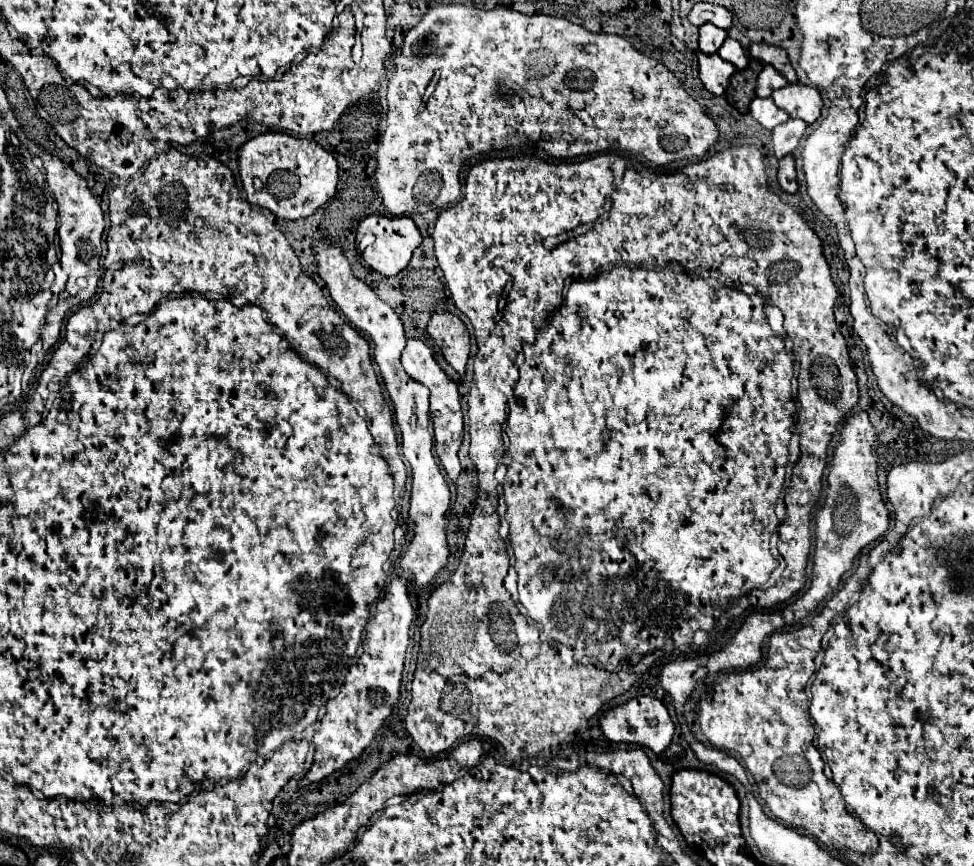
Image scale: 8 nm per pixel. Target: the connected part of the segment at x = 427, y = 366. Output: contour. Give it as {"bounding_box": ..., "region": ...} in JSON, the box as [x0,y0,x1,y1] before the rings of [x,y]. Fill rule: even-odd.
{"bounding_box":[401,339,463,479],"region":[[[409,339],[407,347],[403,349],[403,357],[401,357],[403,369],[419,383],[423,383],[425,387],[429,387],[431,391],[431,407],[429,407],[429,415],[433,419],[433,427],[435,427],[435,453],[439,455],[441,465],[447,471],[449,479],[457,479],[461,465],[457,459],[457,451],[461,447],[461,439],[463,439],[463,417],[461,417],[461,407],[459,407],[459,393],[457,393],[457,385],[445,375],[445,371],[439,367],[439,363],[433,357],[433,351],[421,341],[421,339]]]}

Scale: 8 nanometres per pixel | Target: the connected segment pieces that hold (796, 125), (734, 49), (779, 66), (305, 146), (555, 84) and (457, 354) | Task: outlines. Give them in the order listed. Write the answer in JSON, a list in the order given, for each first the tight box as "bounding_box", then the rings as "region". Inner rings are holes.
[{"bounding_box":[773,119,807,159],"region":[[[789,119],[773,129],[773,143],[775,143],[777,159],[797,149],[801,137],[805,135],[805,129],[807,129],[807,123],[803,123],[801,119]]]},{"bounding_box":[717,37,749,69],"region":[[[731,37],[725,39],[725,43],[721,45],[721,49],[719,49],[717,53],[719,53],[719,57],[723,57],[725,61],[733,63],[737,69],[745,69],[747,63],[749,63],[747,51],[741,47],[739,41],[735,41],[735,39],[731,39]]]},{"bounding_box":[749,43,789,71],"region":[[[757,43],[749,47],[749,55],[765,65],[775,67],[777,71],[783,71],[783,67],[789,63],[789,57],[783,49],[775,47],[775,45],[765,45],[765,43]]]},{"bounding_box":[239,133,339,221],"region":[[[265,133],[253,137],[241,147],[239,177],[251,205],[265,207],[277,217],[289,221],[313,215],[337,193],[339,167],[335,157],[315,141],[295,139],[285,133]]]},{"bounding_box":[375,5,719,217],"region":[[[435,5],[435,7],[431,7],[427,11],[427,15],[423,15],[419,25],[415,25],[407,33],[403,53],[395,59],[395,73],[391,75],[389,87],[387,87],[387,105],[389,105],[387,131],[383,135],[383,143],[379,145],[379,151],[377,151],[379,167],[375,173],[375,181],[379,185],[383,205],[387,207],[389,213],[393,213],[397,217],[411,215],[411,213],[425,213],[429,209],[447,207],[447,205],[455,203],[455,199],[461,197],[459,171],[461,171],[463,163],[469,161],[471,157],[485,155],[495,149],[509,149],[509,147],[513,149],[517,145],[515,143],[517,137],[527,137],[529,141],[537,143],[545,153],[549,153],[551,157],[557,157],[557,159],[571,159],[571,157],[581,157],[581,155],[607,152],[612,150],[613,146],[616,147],[616,150],[639,153],[645,159],[649,159],[653,165],[665,165],[665,163],[673,163],[673,161],[681,161],[681,159],[703,157],[709,151],[709,147],[713,147],[717,143],[717,137],[719,137],[717,125],[713,123],[713,119],[709,119],[701,111],[699,103],[685,93],[683,83],[671,71],[667,71],[663,65],[659,65],[659,61],[635,51],[633,45],[625,37],[607,35],[607,33],[591,33],[585,27],[575,25],[575,23],[561,19],[561,17],[547,17],[547,15],[529,17],[529,15],[523,15],[523,13],[509,9],[509,7],[497,7],[491,11],[483,11],[477,7],[465,7],[465,5]],[[565,79],[575,79],[575,89],[571,85],[567,85]]]},{"bounding_box":[427,313,471,373],"region":[[[433,313],[427,323],[429,335],[441,347],[445,361],[459,373],[465,373],[465,365],[469,359],[471,337],[465,329],[465,323],[453,313]]]}]

